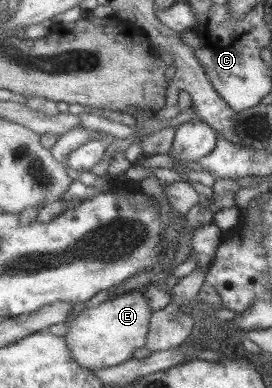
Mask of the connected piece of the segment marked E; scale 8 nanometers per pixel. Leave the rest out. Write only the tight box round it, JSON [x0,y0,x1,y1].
[63,287,153,370]

